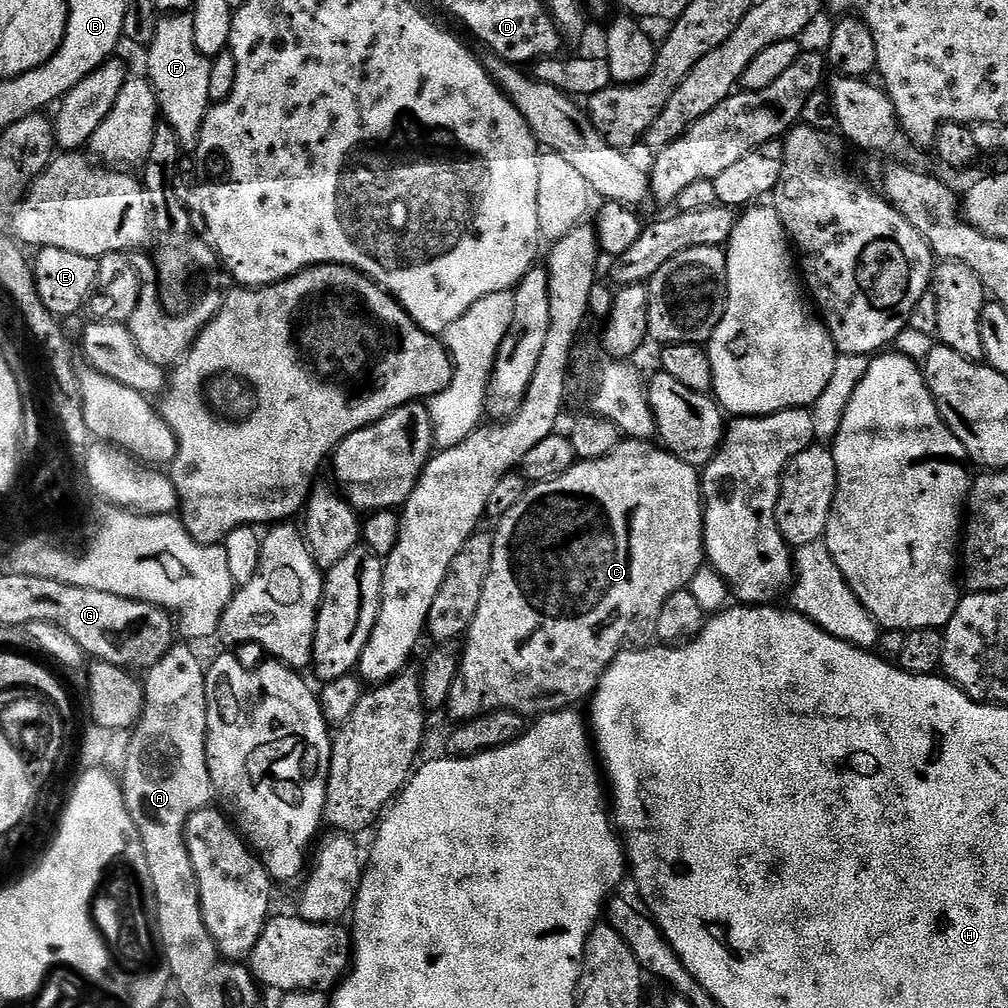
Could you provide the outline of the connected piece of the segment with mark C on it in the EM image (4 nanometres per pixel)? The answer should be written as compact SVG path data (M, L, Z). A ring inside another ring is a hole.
M621 439L620 445L610 450L610 454L597 460L581 460L558 478L533 483L518 506L499 517L497 524L500 525L494 528L494 554L482 590L482 602L478 602L478 614L474 614L474 622L466 633L460 653L460 669L454 678L454 686L450 686L446 712L456 722L472 720L500 708L508 708L525 718L539 718L549 712L563 712L569 706L576 706L579 700L587 701L595 693L605 670L621 652L629 646L644 646L657 639L658 614L662 612L662 606L666 606L666 598L687 589L694 574L706 564L701 473L693 464L679 460L667 448L647 440Z

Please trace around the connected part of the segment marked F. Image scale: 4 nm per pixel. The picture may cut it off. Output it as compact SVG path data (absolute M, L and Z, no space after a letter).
M175 13L161 17L156 23L155 36L147 52L146 76L159 100L161 117L175 134L181 151L186 154L195 153L200 141L202 122L205 121L212 104L209 98L211 59L201 55L197 49L191 13Z

